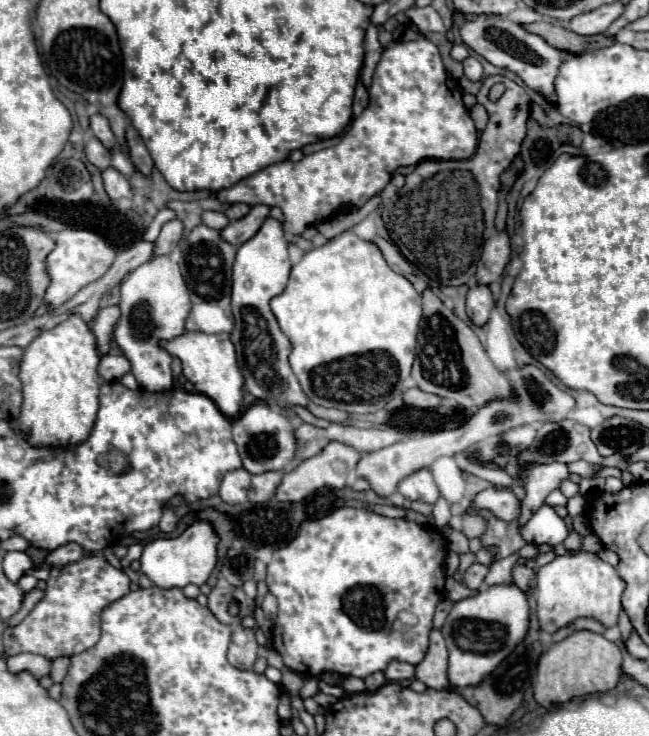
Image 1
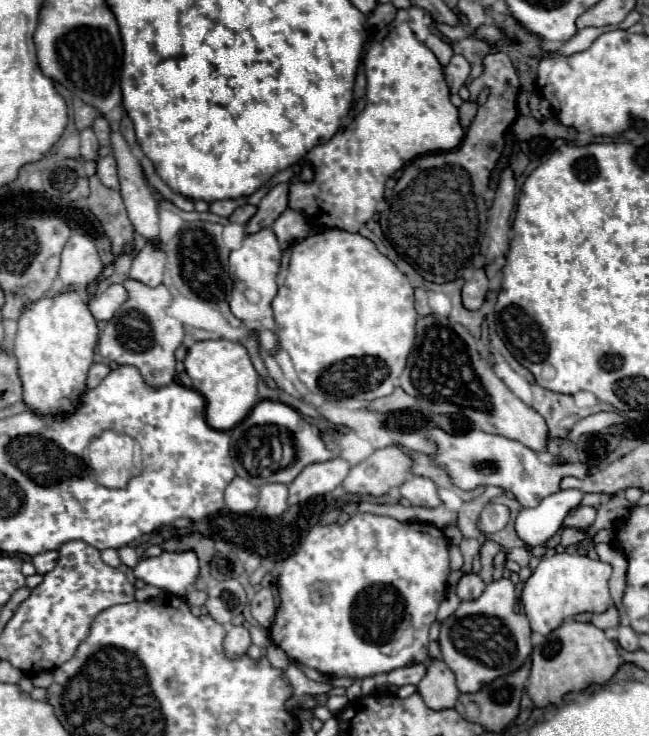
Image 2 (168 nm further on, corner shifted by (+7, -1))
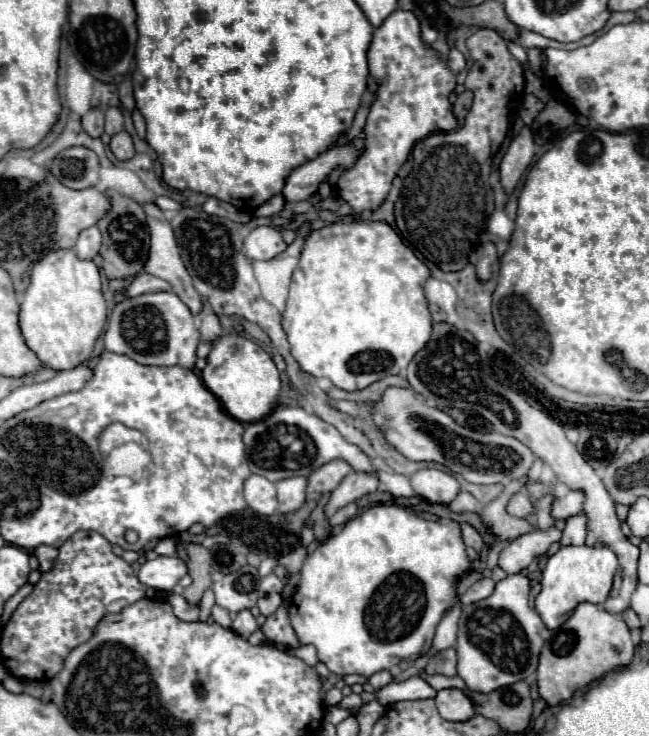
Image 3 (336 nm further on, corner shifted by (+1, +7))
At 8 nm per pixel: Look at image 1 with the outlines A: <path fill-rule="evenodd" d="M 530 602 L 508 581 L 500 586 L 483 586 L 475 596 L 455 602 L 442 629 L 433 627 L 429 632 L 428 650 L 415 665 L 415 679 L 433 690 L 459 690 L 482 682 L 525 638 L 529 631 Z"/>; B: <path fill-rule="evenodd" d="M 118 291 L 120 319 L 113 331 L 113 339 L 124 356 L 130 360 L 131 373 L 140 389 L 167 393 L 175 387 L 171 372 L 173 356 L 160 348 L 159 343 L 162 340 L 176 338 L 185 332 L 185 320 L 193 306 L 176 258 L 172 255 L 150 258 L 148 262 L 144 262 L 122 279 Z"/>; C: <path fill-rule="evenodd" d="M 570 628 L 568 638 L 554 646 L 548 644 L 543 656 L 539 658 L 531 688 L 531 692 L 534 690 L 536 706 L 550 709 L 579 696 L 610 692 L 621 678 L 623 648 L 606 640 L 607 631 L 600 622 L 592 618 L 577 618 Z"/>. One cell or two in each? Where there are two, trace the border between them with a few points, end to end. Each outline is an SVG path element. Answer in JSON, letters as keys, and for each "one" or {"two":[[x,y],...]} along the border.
{"A":{"two":[[440,630],[447,649],[446,676],[450,687]]},"B":"one","C":{"two":[[571,632],[587,629],[605,634]]}}

